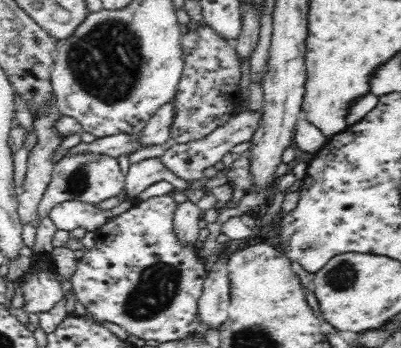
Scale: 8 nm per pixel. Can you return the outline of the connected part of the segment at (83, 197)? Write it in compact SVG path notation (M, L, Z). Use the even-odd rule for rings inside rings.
M92 151L66 154L53 162L51 182L38 206L38 213L44 214L44 220L48 220L46 214L49 215L54 206L66 200L99 204L107 198L118 195L124 186L125 177L117 158Z

